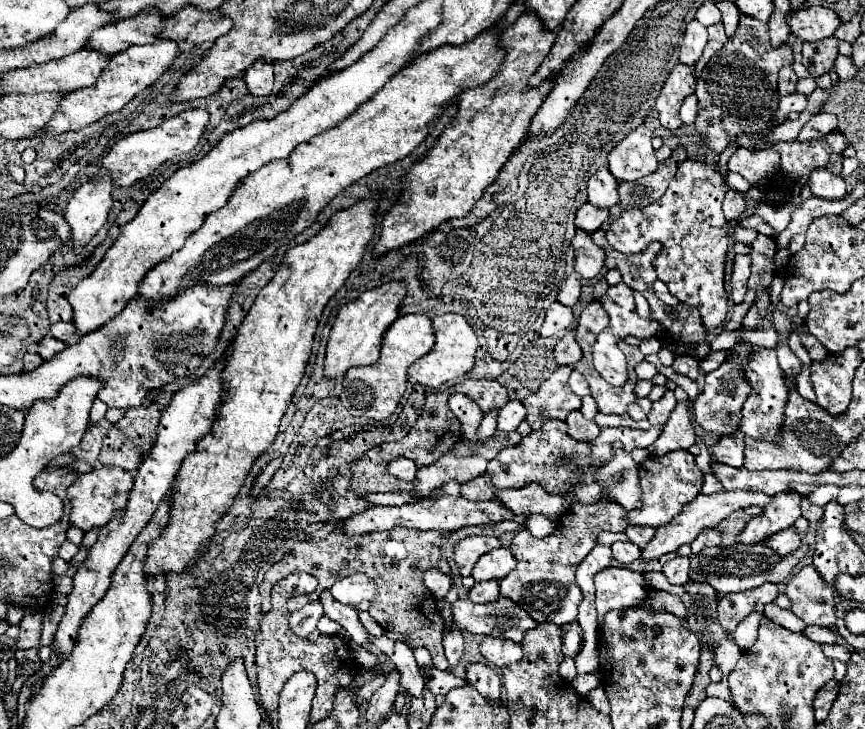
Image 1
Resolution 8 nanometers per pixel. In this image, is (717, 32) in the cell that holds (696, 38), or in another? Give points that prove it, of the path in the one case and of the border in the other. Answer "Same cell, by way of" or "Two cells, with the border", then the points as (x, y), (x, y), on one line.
Two cells, with the border (694, 66), (696, 66), (696, 63), (700, 60), (700, 57), (702, 56), (704, 49), (706, 48), (708, 42), (707, 28)

